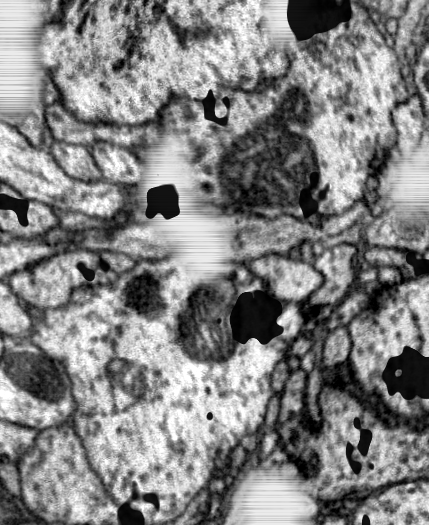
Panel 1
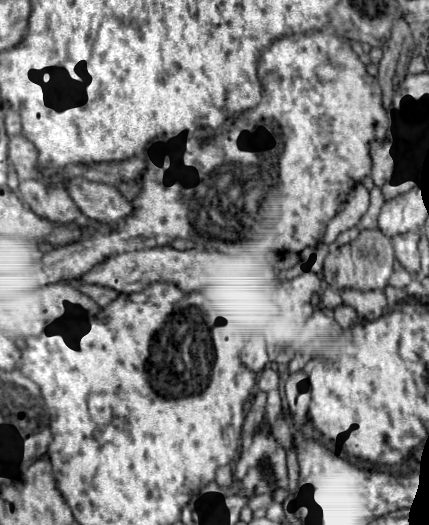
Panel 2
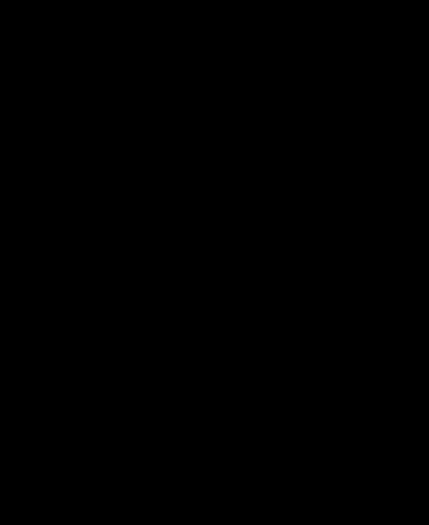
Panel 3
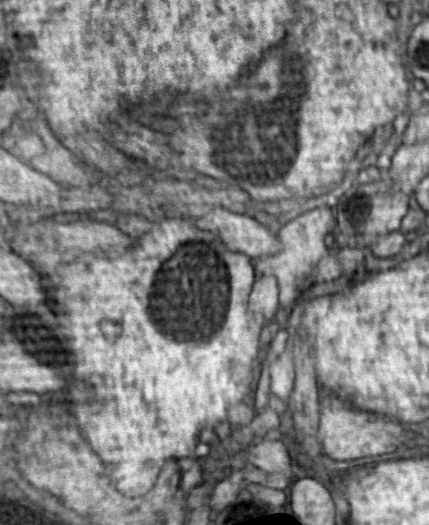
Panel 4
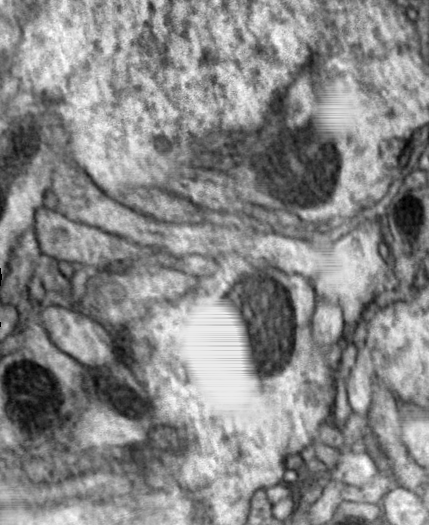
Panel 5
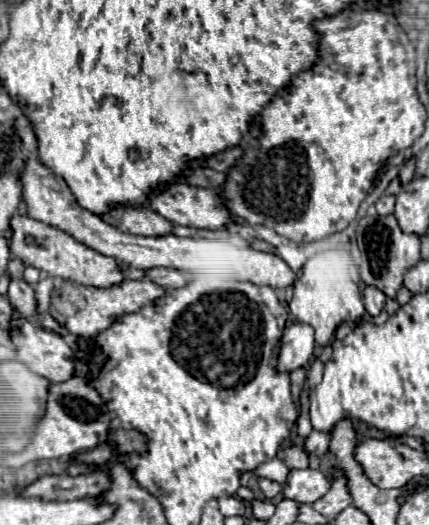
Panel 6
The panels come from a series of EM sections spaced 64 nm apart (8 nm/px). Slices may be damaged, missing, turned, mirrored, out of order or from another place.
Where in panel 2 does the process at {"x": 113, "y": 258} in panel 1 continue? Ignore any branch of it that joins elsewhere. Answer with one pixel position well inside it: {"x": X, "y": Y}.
{"x": 101, "y": 296}

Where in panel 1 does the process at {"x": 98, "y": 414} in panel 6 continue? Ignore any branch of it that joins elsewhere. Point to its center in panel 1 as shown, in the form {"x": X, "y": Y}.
{"x": 28, "y": 390}

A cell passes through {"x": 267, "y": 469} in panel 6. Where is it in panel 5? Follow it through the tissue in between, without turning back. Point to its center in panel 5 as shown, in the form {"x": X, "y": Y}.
{"x": 330, "y": 457}

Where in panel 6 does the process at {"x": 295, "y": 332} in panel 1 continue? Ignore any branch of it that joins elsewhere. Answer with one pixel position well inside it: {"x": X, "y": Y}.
{"x": 299, "y": 341}

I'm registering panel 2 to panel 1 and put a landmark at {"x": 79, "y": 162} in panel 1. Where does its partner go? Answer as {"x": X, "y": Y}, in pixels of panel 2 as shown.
{"x": 47, "y": 196}

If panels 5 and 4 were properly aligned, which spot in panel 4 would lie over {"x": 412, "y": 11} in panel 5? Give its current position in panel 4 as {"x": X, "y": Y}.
{"x": 392, "y": 9}

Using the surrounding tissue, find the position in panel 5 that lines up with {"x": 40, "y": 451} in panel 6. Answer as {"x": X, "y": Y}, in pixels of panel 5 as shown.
{"x": 93, "y": 445}

